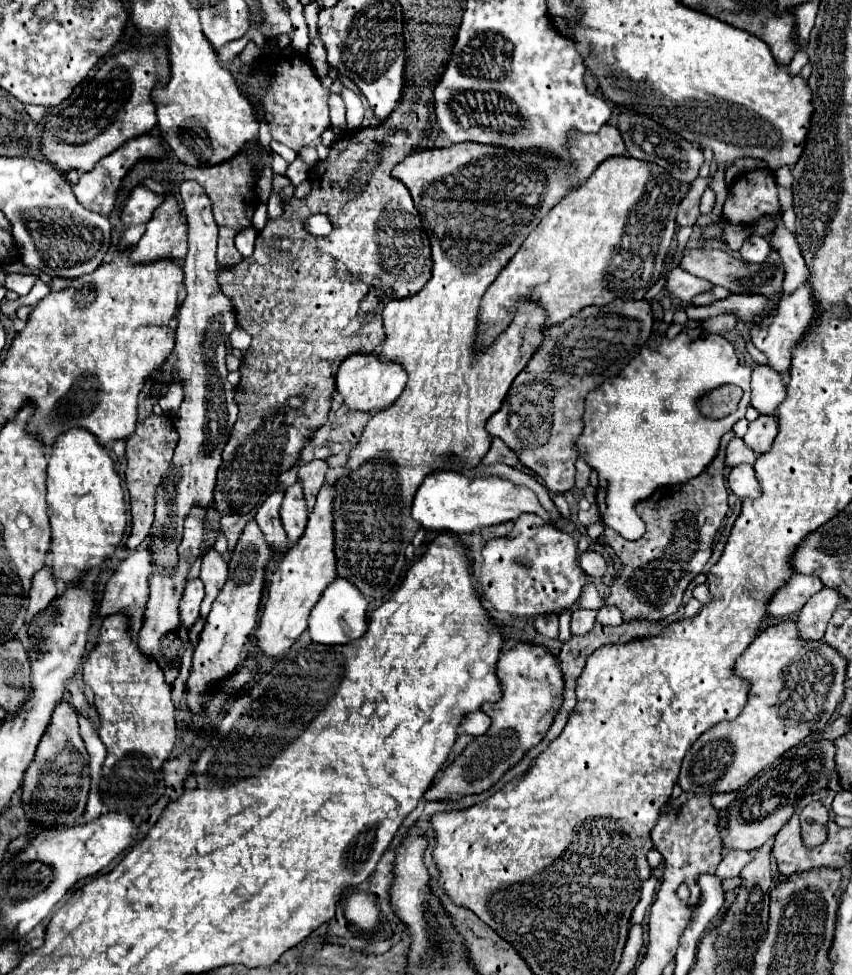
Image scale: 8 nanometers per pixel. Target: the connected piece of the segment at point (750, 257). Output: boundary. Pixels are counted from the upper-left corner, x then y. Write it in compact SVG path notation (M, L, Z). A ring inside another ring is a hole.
M750 235L744 243L742 243L742 259L750 261L750 263L758 263L764 261L770 253L770 243L764 237L758 235Z

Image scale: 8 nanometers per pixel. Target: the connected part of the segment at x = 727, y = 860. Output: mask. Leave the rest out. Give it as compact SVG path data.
M730 851L722 855L722 861L718 865L716 875L722 879L730 879L730 877L738 877L742 867L750 861L750 853L748 851Z

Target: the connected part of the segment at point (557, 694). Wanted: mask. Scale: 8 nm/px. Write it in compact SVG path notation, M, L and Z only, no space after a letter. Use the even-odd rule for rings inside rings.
M518 643L500 655L496 675L502 685L502 699L482 705L482 711L486 711L492 719L490 729L486 735L470 741L466 749L444 769L442 777L438 777L424 793L426 801L458 801L462 797L488 791L508 769L520 763L526 751L546 737L562 701L562 673L558 673L558 661L554 661L554 657L538 645Z

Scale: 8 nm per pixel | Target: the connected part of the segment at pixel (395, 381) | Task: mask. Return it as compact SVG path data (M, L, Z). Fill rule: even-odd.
M358 353L358 357L348 357L342 361L336 373L336 393L340 393L344 405L350 411L364 411L364 413L378 413L382 409L388 409L394 399L402 393L406 385L406 371L400 365L382 365L378 357Z

